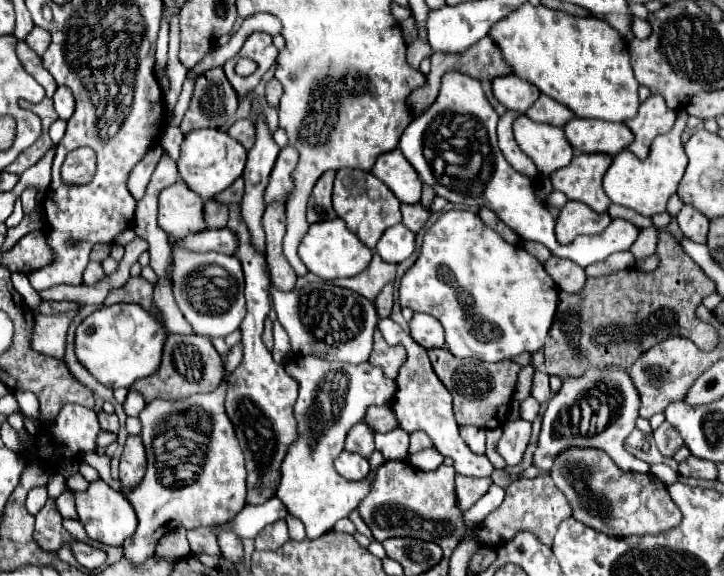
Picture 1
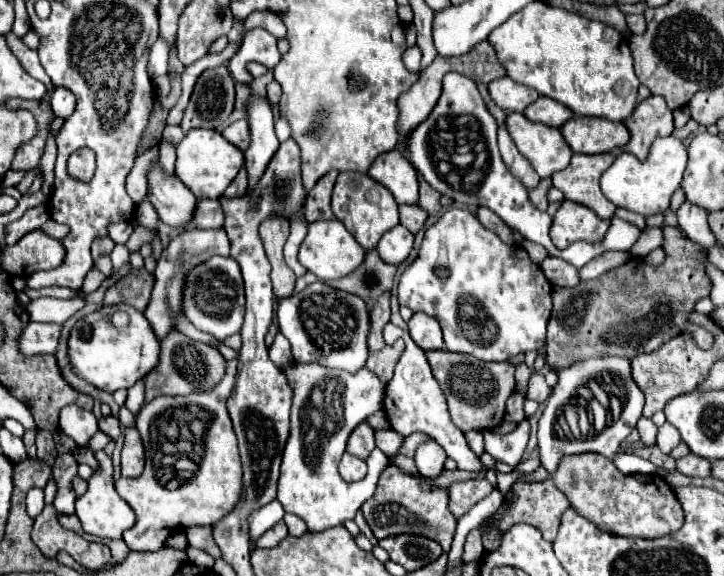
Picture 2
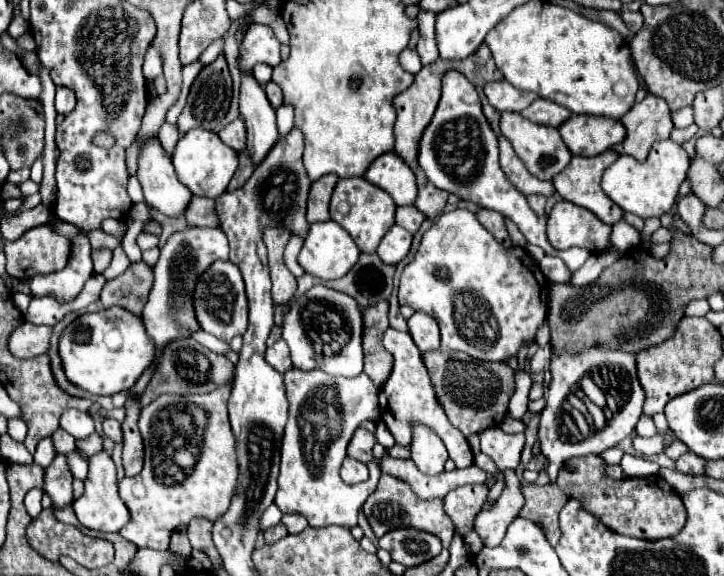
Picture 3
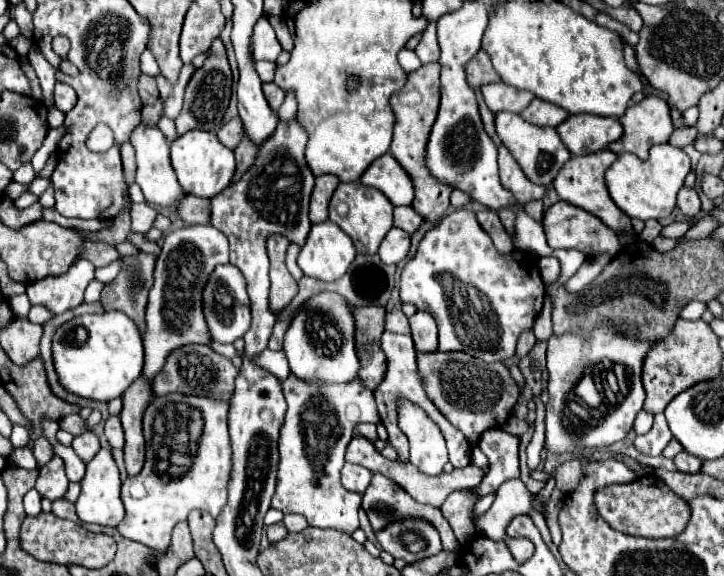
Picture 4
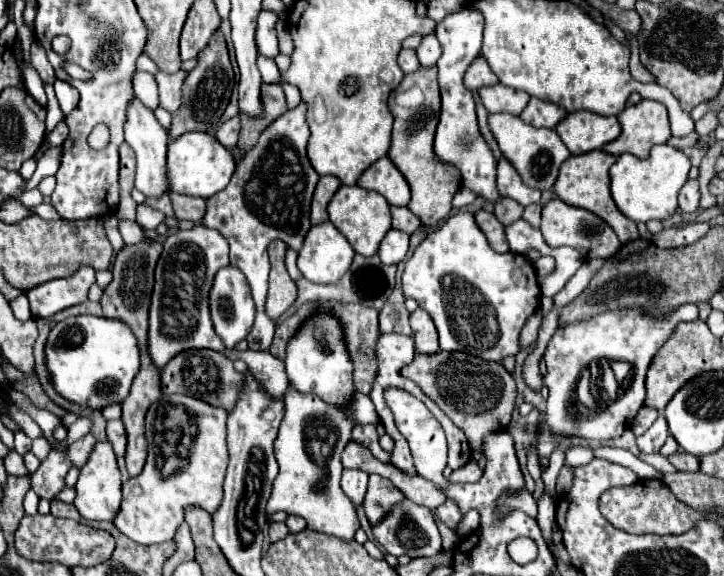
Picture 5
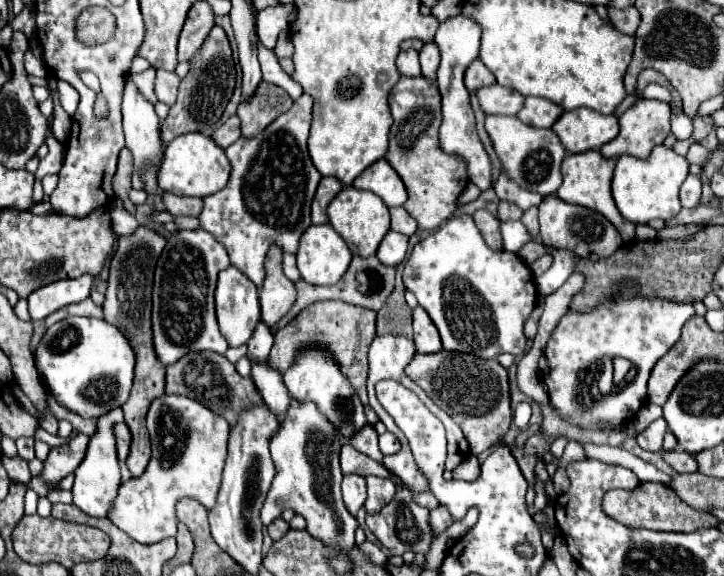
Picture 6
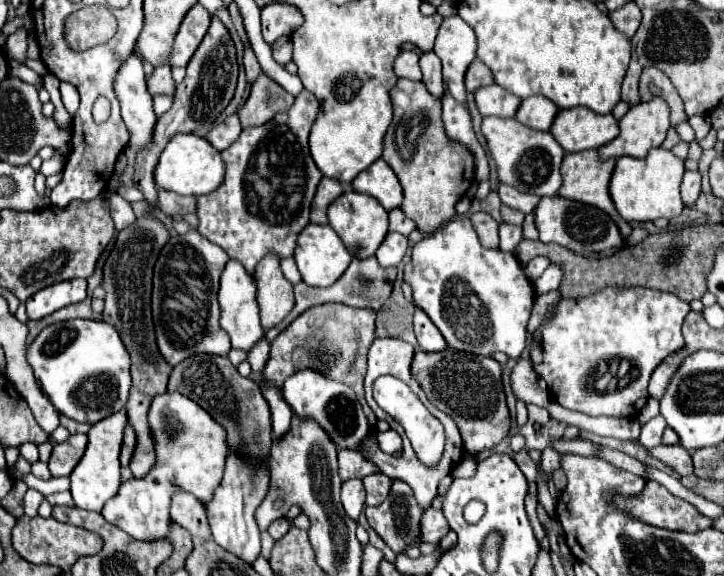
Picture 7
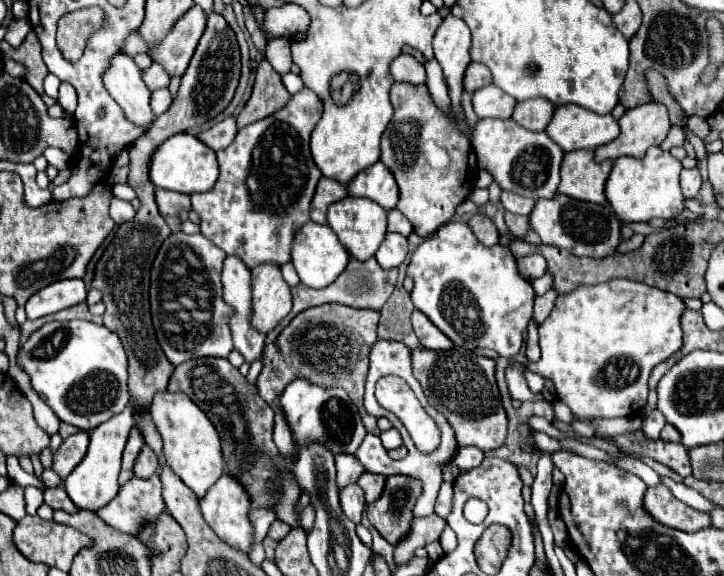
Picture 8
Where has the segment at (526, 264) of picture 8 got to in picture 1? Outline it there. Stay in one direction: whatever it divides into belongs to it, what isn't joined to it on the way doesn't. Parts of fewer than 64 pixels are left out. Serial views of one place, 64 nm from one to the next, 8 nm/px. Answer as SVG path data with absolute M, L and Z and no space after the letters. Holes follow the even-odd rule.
M552 256L544 262L544 270L552 276L552 280L558 284L560 290L566 290L566 292L578 292L582 290L584 282L586 282L586 274L584 274L584 280L582 280L582 268L570 260L564 260L564 258L558 258L558 256Z

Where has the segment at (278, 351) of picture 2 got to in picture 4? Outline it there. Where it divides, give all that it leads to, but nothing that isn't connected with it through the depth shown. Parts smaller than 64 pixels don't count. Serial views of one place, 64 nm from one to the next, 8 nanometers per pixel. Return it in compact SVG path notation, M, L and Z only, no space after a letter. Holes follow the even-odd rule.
M264 350L260 352L258 356L254 356L254 362L258 368L270 372L272 376L276 376L280 382L284 382L290 374L288 370L288 362L286 362L286 356L282 352L272 352L272 350Z

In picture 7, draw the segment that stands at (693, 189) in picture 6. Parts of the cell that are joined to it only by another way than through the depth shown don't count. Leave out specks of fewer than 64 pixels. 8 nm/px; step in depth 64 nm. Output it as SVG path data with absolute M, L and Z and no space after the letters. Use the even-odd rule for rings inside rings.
M684 172L682 178L682 200L686 206L690 206L701 193L702 176L700 172Z

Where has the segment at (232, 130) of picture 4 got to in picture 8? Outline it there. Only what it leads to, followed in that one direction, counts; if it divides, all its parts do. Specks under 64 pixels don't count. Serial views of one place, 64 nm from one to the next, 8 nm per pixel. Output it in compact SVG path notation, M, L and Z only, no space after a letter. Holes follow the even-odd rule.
M228 116L228 118L224 118L222 122L214 124L212 128L200 132L200 134L198 134L198 140L204 142L204 144L206 144L208 148L212 148L214 152L218 152L218 150L230 146L230 142L234 140L236 132L238 132L238 130L236 130L236 120L234 120L232 116Z

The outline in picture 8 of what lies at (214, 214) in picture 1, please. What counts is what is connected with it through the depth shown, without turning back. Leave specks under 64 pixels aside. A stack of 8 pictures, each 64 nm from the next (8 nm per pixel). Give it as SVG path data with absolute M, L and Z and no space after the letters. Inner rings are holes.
M156 188L156 204L162 216L178 216L182 210L190 210L190 196Z

